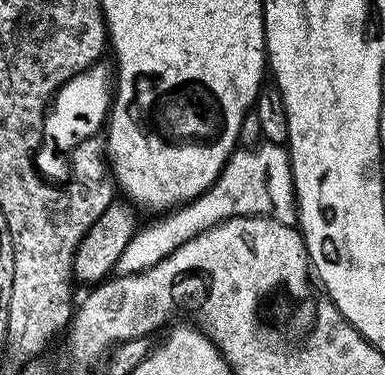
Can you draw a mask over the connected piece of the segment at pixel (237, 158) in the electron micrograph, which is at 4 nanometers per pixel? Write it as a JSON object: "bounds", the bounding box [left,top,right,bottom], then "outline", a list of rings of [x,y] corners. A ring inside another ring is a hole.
{"bounds":[116,143,297,275],"outline":[[[261,143],[256,147],[238,147],[206,193],[162,216],[165,217],[162,221],[134,233],[123,255],[119,255],[116,272],[121,275],[140,273],[146,266],[167,259],[167,255],[187,243],[187,239],[232,217],[268,217],[270,214],[285,225],[293,225],[297,220],[297,194],[293,192],[293,172],[289,170],[286,146]]]}

